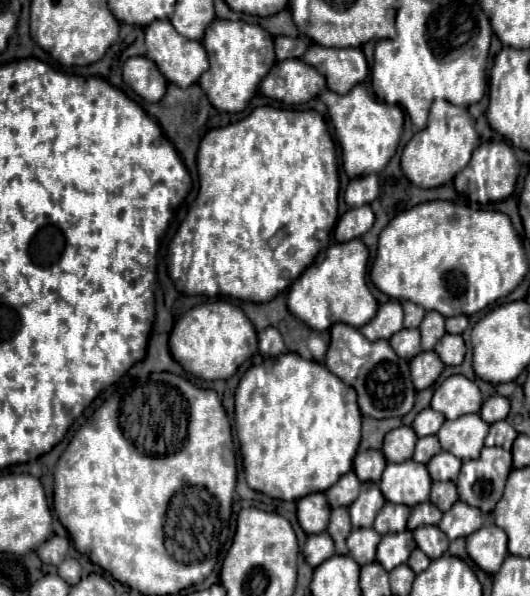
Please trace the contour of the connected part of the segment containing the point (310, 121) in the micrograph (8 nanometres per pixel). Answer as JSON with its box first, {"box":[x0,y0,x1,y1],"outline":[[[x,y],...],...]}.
{"box":[169,107,339,303],"outline":[[[257,107],[249,117],[239,123],[213,129],[203,139],[197,152],[197,168],[199,174],[199,189],[197,198],[189,207],[187,216],[179,226],[169,247],[169,274],[176,282],[177,289],[187,295],[229,295],[243,301],[265,303],[275,295],[283,293],[317,257],[317,253],[327,247],[329,233],[336,225],[338,215],[339,177],[338,162],[334,139],[317,111],[291,111],[291,109],[275,109],[275,107]]]}

